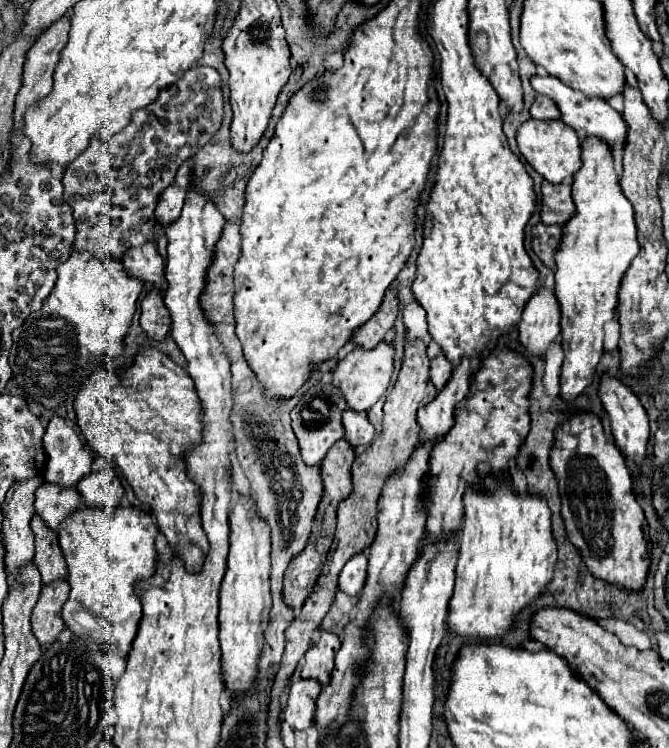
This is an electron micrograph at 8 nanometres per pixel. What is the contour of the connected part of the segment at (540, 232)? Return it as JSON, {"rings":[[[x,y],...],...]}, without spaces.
{"rings":[[[539,222],[539,224],[533,226],[531,234],[533,234],[533,238],[531,238],[531,248],[533,248],[533,252],[541,258],[541,262],[543,262],[545,266],[549,266],[551,270],[555,270],[553,256],[555,256],[555,248],[559,246],[563,228],[561,228],[559,224],[547,226],[547,224]]]}

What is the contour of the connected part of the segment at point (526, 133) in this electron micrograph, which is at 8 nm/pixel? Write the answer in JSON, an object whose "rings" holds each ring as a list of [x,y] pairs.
{"rings":[[[535,96],[529,114],[531,118],[517,128],[517,146],[521,156],[551,184],[573,178],[573,174],[581,168],[581,146],[577,132],[571,126],[565,126],[561,120],[553,120],[561,114],[549,96]]]}

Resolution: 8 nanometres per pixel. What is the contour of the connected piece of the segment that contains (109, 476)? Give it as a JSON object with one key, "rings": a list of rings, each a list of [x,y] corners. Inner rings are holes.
{"rings":[[[111,470],[87,474],[85,478],[81,478],[81,482],[77,482],[77,490],[85,500],[85,506],[89,508],[115,506],[121,504],[121,498],[125,496],[119,478]]]}

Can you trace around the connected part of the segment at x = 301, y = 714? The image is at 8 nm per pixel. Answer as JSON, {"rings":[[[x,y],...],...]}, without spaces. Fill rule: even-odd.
{"rings":[[[295,678],[289,686],[287,704],[283,708],[285,722],[295,730],[305,730],[315,714],[315,702],[321,692],[321,684],[317,680]]]}

